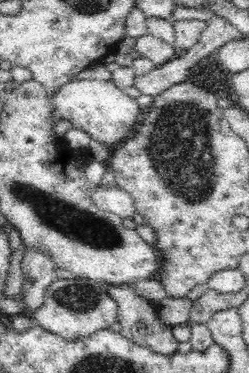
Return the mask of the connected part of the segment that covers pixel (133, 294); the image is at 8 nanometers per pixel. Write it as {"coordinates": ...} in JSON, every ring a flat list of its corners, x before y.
{"coordinates":[[107,284,106,292,118,303,116,321,121,324,120,333,132,343,143,347,149,347,155,353,172,354,177,352,179,341,172,333,172,327,163,324,157,315,157,305,145,299,137,293,134,284]]}

